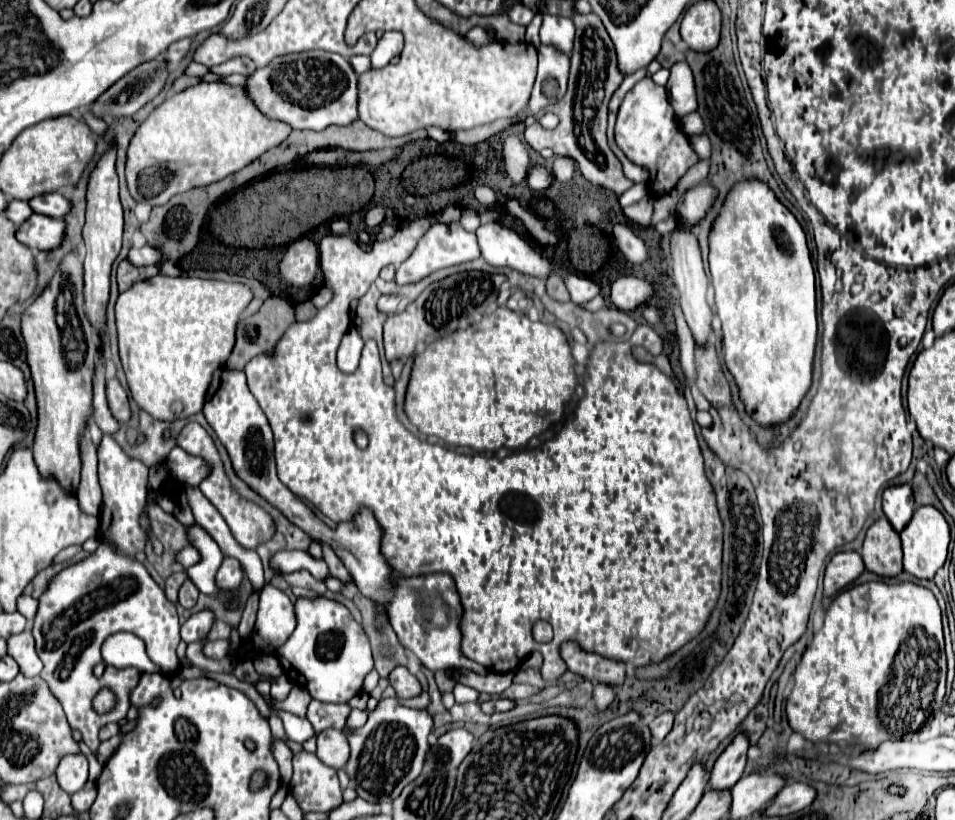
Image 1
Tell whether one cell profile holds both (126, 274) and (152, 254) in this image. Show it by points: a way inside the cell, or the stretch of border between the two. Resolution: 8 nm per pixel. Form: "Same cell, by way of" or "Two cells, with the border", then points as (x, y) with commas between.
Two cells, with the border (126, 260), (130, 264), (133, 264), (137, 267), (155, 265)

